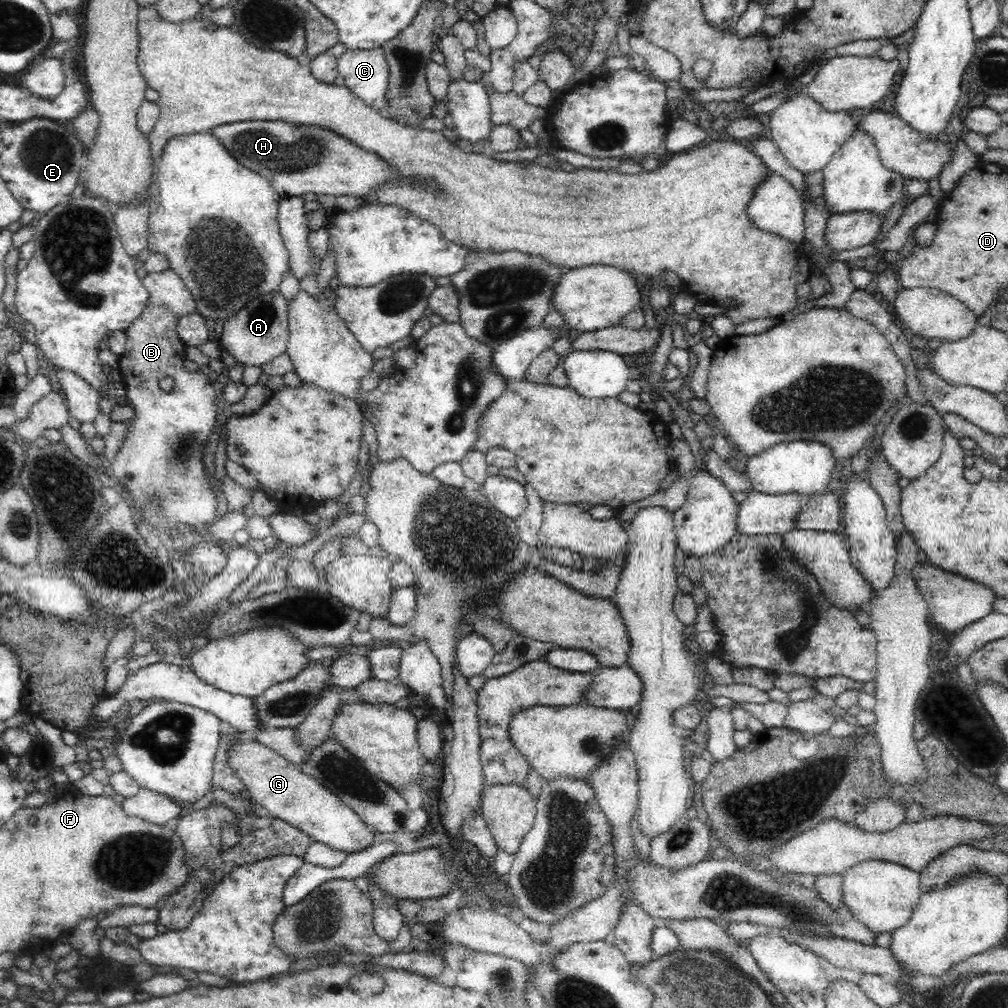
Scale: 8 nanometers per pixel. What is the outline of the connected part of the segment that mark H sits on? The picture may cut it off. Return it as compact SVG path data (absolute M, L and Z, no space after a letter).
M242 121L232 124L223 124L213 128L210 135L214 135L226 152L230 153L234 160L242 167L260 174L268 180L273 189L282 197L302 196L308 192L314 194L328 194L328 196L371 196L374 186L382 186L384 182L394 181L397 172L393 170L378 155L366 152L364 149L350 143L344 137L336 133L316 126L290 125L286 121Z

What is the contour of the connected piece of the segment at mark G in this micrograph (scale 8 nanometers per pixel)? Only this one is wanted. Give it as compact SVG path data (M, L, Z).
M242 741L229 752L228 764L235 770L237 778L250 793L255 800L268 815L283 820L288 824L298 828L298 830L306 833L312 841L316 841L326 846L332 847L334 850L345 852L346 854L357 853L365 848L372 846L372 843L378 842L378 833L370 830L369 824L366 824L357 812L353 811L347 804L344 804L338 797L322 787L316 779L302 773L300 766L294 764L276 751L266 747L257 741Z

